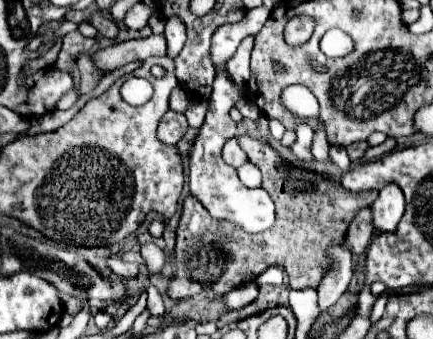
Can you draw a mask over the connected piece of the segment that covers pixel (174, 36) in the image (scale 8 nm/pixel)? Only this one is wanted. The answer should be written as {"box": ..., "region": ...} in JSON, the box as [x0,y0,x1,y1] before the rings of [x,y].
{"box":[165,17,185,59],"region":[[[175,17],[167,19],[167,23],[165,23],[165,39],[167,39],[167,57],[175,59],[185,43],[183,25],[179,25],[179,21],[175,21]]]}

